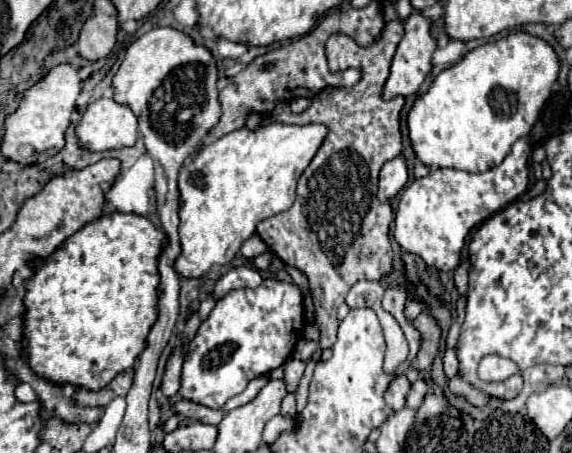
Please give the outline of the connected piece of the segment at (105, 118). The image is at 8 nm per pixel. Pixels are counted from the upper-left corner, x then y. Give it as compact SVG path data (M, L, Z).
M101 97L85 109L81 123L75 127L79 147L87 151L107 151L135 145L137 117L127 105L115 103L111 97Z

